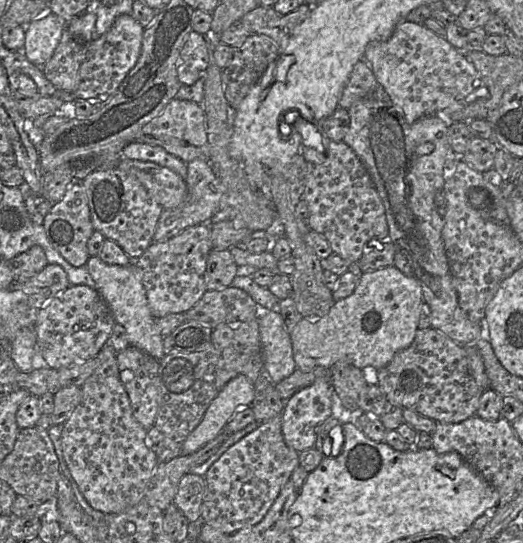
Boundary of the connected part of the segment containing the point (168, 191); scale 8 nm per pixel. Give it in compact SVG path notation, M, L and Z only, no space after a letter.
M123 154L114 165L134 175L163 209L176 208L187 198L186 180L166 167L150 161L131 160Z

